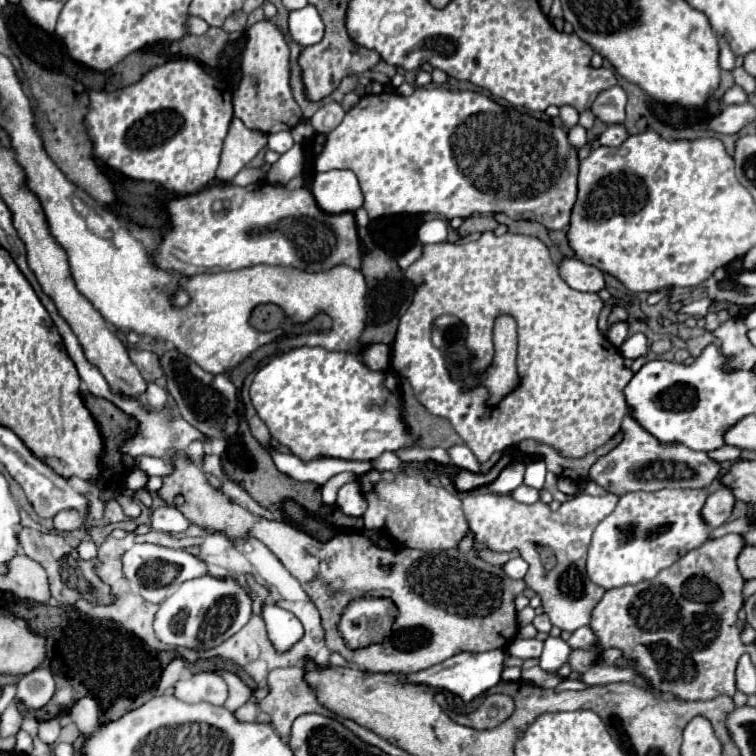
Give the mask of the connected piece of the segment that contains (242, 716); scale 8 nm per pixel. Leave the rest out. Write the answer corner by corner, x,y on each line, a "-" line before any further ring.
255,702
243,704
243,706
235,712
235,716
237,716
241,722
253,722
253,720
257,718
257,704
255,704

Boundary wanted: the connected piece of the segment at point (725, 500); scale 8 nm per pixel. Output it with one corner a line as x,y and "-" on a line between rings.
719,488
717,492
709,494
703,508
701,508
701,518
711,526
717,528
727,522
731,510
733,510
733,494
729,488

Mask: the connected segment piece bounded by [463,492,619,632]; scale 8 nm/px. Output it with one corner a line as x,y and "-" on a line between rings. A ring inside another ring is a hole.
481,492
479,496
465,496
463,498
463,514
469,522
469,530
473,532
477,544
493,550
493,552
513,552
517,550
521,558
529,564
529,572
525,574
525,584
535,590
541,598
541,606
549,616
551,624
575,632
581,626
587,626
591,620
593,606
601,600
603,588
593,584
585,572
585,558
587,546
591,542
591,534
595,526
613,512
619,496
605,494
605,496
589,496
579,494
577,498
563,502
559,510
551,512
547,504
521,504
511,496
499,496
491,492
-
535,544
545,544
553,548
557,556
555,568
549,572
543,570

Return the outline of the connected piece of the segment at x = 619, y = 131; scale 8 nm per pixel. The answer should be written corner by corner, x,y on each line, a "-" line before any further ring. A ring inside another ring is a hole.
613,124
613,126
609,126
609,128
599,136
599,142
601,142
603,146
613,148
613,146
621,146
621,144
625,142
625,138
627,138
625,126
623,126
623,124

